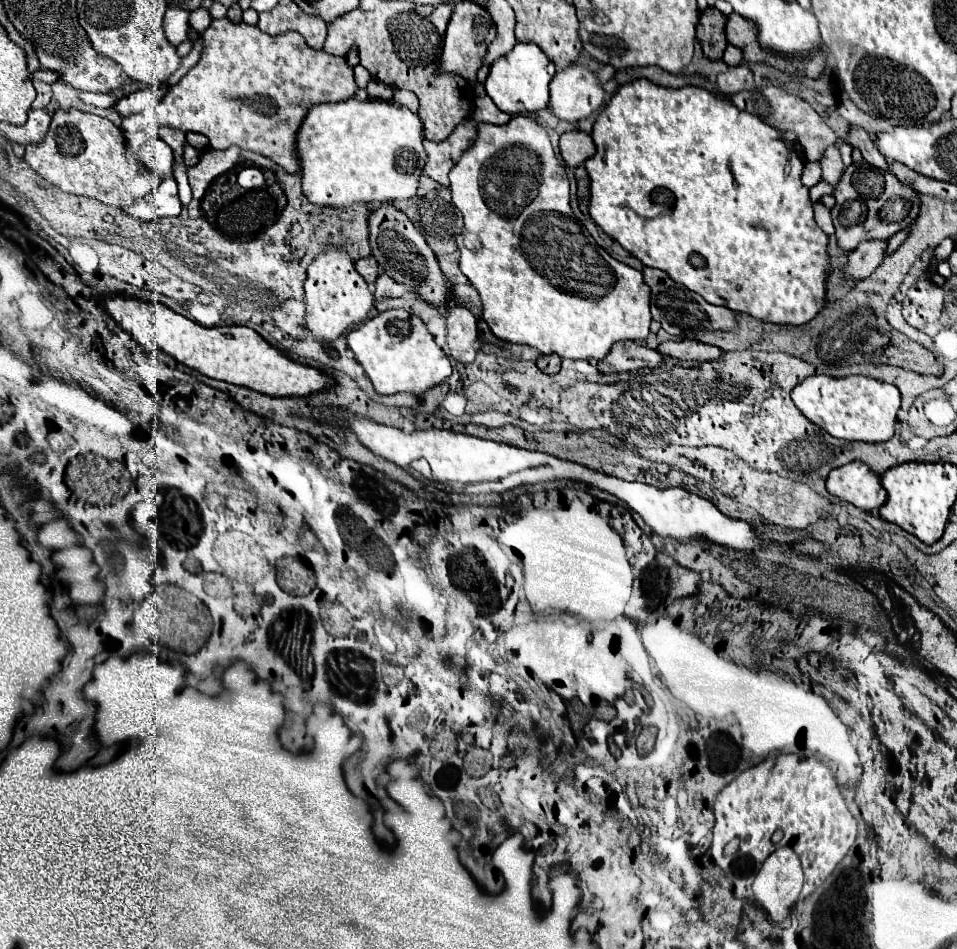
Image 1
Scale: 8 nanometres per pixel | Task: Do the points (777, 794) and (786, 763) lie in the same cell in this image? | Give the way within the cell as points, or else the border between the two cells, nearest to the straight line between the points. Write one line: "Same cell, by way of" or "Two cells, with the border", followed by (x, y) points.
Same cell, by way of (776, 793), (782, 780)

